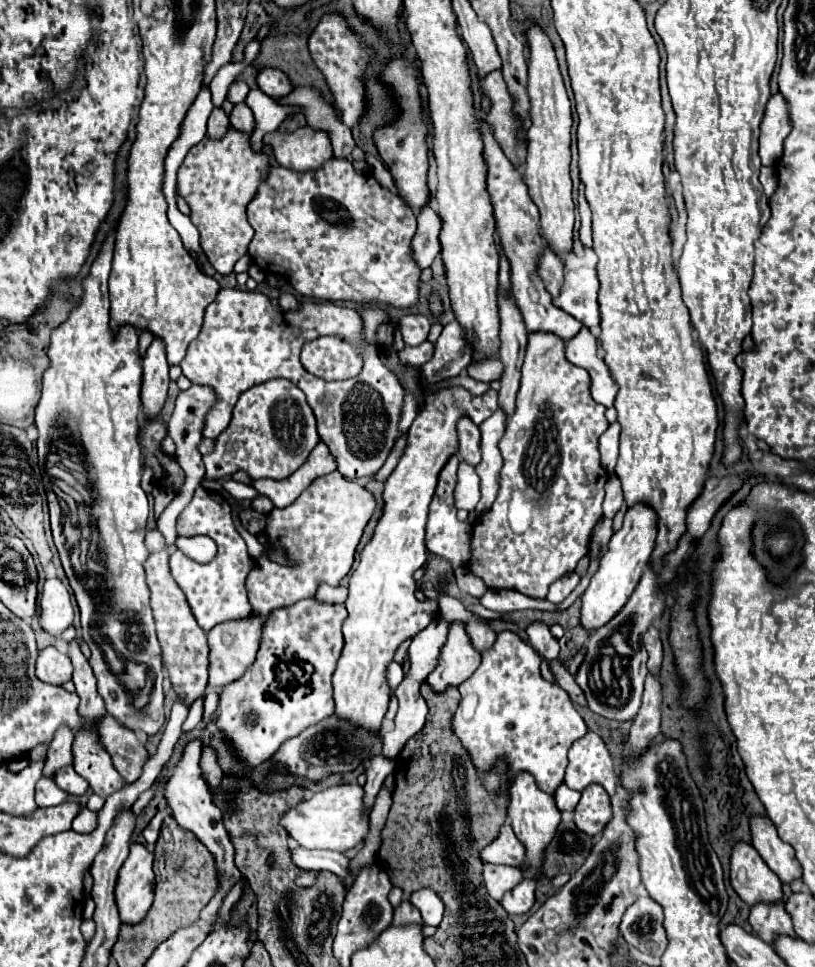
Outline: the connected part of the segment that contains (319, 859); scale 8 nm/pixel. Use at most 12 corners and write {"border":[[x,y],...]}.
{"border":[[290,840],[294,866],[330,870],[342,880],[350,860],[340,852],[306,850]]}

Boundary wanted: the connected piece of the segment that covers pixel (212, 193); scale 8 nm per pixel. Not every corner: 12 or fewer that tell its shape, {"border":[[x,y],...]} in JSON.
{"border":[[230,128],[178,170],[200,244],[230,274],[254,236],[246,206],[270,162]]}

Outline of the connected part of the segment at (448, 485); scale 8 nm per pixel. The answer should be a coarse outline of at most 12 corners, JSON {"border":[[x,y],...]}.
{"border":[[452,472],[438,480],[426,524],[426,550],[462,568],[470,524],[456,518]]}

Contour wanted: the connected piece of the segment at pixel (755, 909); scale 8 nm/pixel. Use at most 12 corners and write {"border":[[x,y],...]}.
{"border":[[752,906],[750,926],[768,944],[798,938],[784,906]]}

